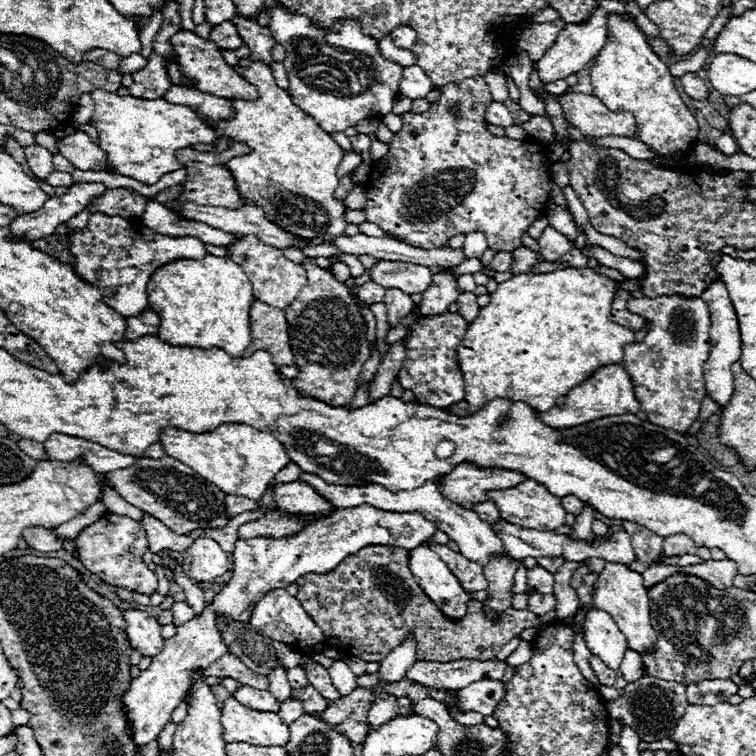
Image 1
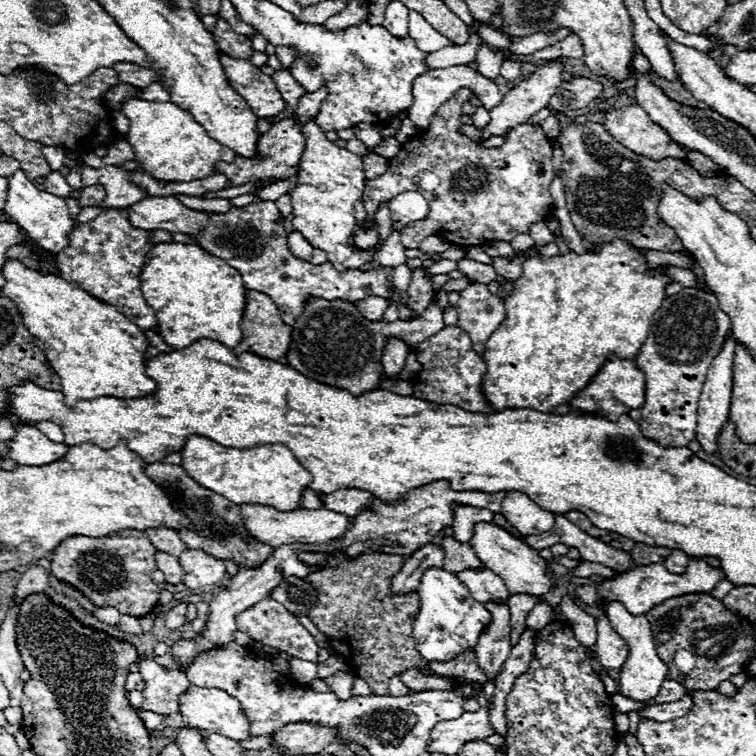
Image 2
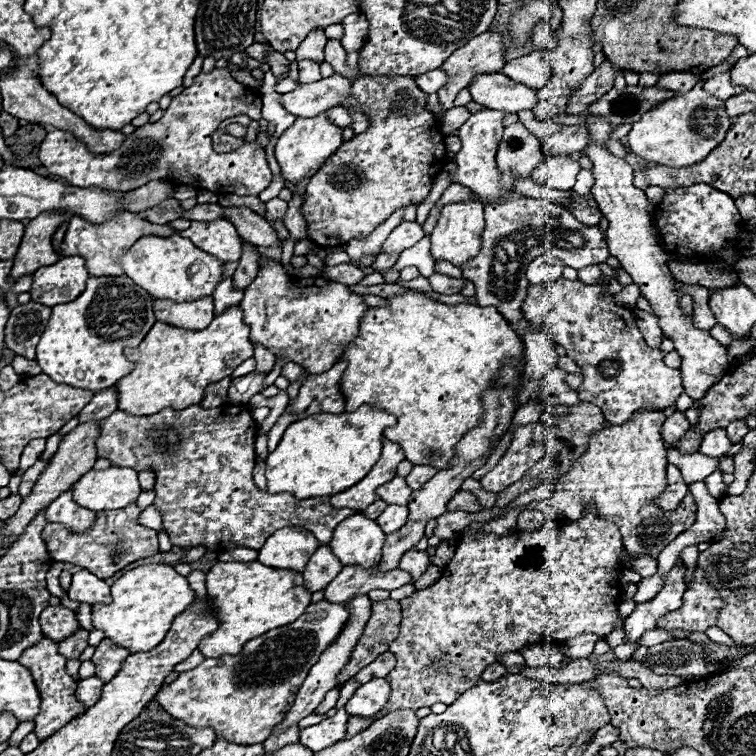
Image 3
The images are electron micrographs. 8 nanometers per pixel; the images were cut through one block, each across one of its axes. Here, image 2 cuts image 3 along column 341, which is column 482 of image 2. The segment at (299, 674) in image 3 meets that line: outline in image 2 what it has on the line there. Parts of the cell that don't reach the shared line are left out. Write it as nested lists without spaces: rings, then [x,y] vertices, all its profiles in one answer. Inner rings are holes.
[[[430,568],[420,580],[418,588],[420,612],[414,620],[414,640],[418,644],[418,654],[426,660],[454,660],[454,656],[472,650],[478,644],[482,630],[490,624],[490,612],[482,602],[470,596],[470,590],[442,568]]]

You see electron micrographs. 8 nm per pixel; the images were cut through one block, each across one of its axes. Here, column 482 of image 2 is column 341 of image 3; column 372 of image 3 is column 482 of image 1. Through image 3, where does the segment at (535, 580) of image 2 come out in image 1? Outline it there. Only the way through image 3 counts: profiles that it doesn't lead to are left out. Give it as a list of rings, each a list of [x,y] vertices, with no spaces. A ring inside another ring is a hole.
[[[302,472],[298,476],[298,480],[310,484],[320,496],[324,496],[336,508],[356,508],[356,506],[362,506],[362,504],[370,504],[370,506],[386,510],[386,512],[420,512],[426,520],[436,522],[436,526],[442,532],[446,532],[460,546],[462,556],[466,556],[466,558],[470,558],[470,560],[474,560],[474,562],[478,562],[482,566],[488,562],[488,558],[492,554],[496,554],[496,552],[506,554],[504,548],[502,548],[502,540],[498,540],[498,536],[494,536],[494,530],[490,528],[490,524],[484,522],[484,520],[480,520],[472,510],[466,510],[460,504],[454,504],[448,498],[444,498],[440,494],[438,486],[432,480],[424,482],[420,488],[402,490],[402,492],[390,492],[390,490],[386,490],[380,484],[366,484],[366,486],[328,484],[328,482],[324,482],[320,476],[316,476],[312,472]]]

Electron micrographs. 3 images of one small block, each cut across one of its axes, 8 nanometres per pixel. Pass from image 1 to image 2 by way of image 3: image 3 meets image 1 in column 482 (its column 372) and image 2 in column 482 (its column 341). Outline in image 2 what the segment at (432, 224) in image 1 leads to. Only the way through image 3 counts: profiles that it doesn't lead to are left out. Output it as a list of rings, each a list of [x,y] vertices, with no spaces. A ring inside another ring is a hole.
[[[460,88],[454,98],[442,104],[442,108],[434,114],[430,128],[406,142],[402,150],[394,158],[390,158],[388,170],[382,176],[366,180],[364,206],[370,220],[374,220],[374,212],[378,210],[380,202],[390,200],[406,190],[416,190],[428,200],[428,218],[410,222],[402,230],[402,244],[406,248],[418,248],[420,242],[424,242],[424,238],[432,234],[460,246],[482,246],[492,240],[510,242],[514,236],[528,232],[528,224],[544,220],[548,216],[548,210],[552,208],[552,146],[540,124],[534,126],[524,123],[516,126],[512,132],[506,134],[506,144],[500,148],[478,146],[474,140],[458,132],[458,128],[462,126],[462,104],[468,102],[470,96],[472,92],[468,88]],[[420,170],[436,174],[440,178],[440,184],[430,192],[422,190],[418,184]],[[450,212],[454,212],[454,216],[450,216]]]

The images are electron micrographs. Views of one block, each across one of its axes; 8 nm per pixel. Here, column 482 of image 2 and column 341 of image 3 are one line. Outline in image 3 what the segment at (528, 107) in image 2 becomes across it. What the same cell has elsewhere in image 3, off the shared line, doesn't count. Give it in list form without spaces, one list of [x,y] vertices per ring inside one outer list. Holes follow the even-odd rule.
[[[320,114],[316,118],[296,118],[296,122],[282,132],[282,136],[276,142],[276,160],[282,168],[284,180],[296,184],[302,180],[310,170],[320,170],[324,162],[336,152],[342,144],[342,128],[332,124],[328,114]]]

